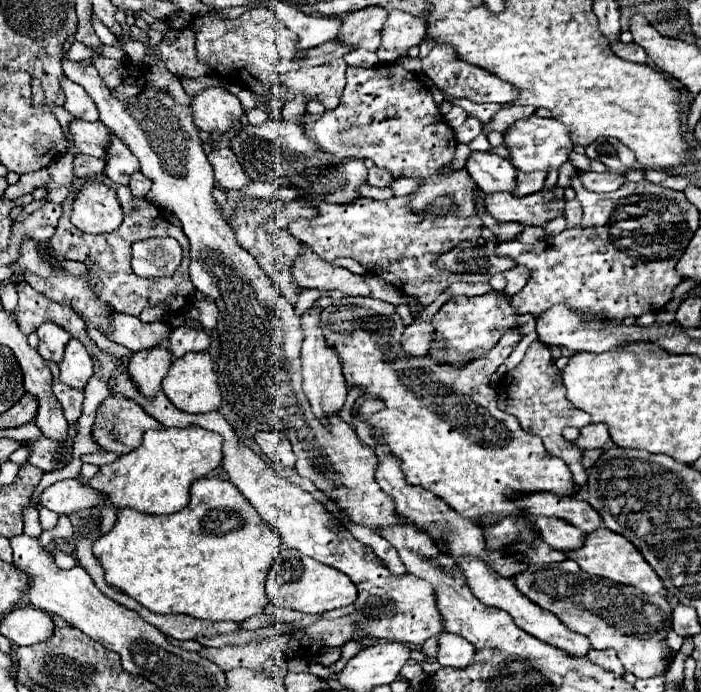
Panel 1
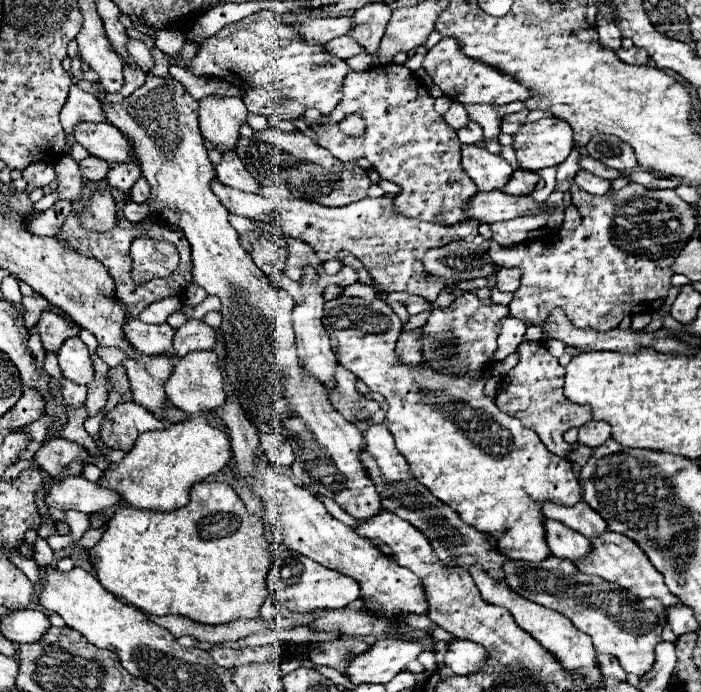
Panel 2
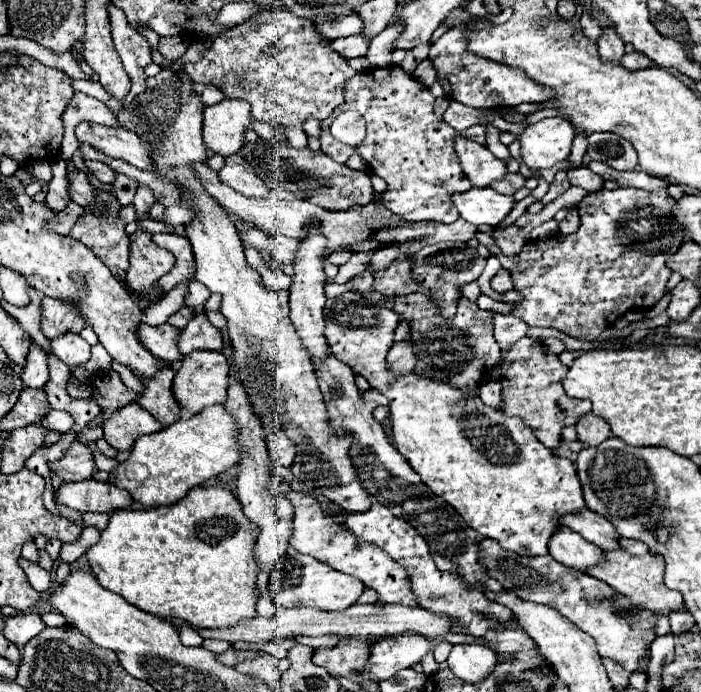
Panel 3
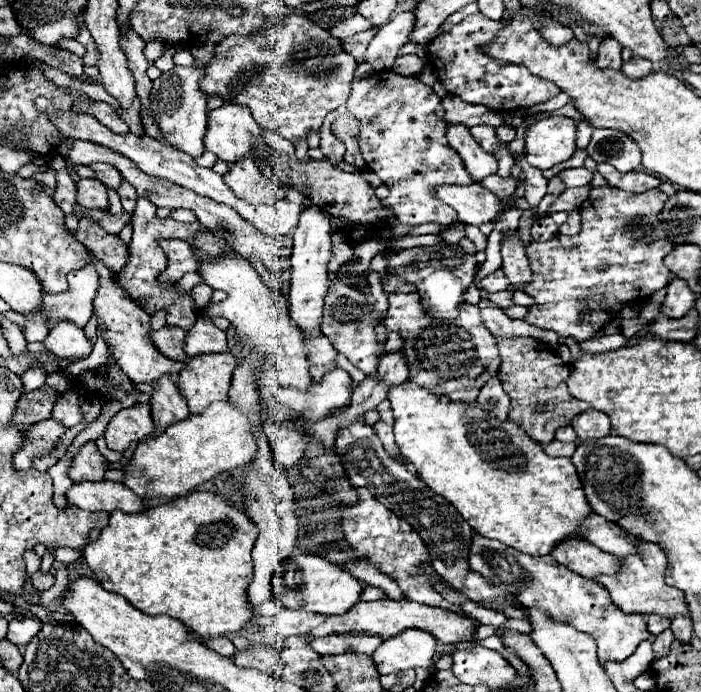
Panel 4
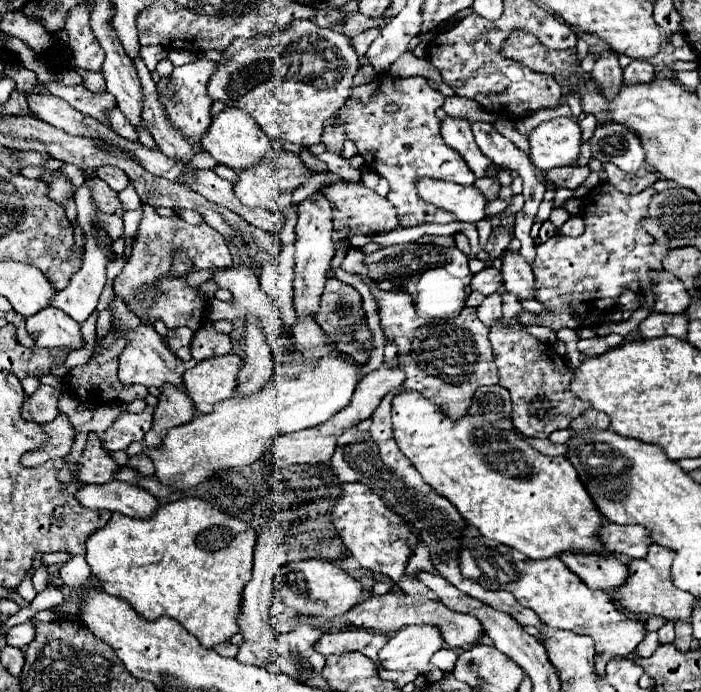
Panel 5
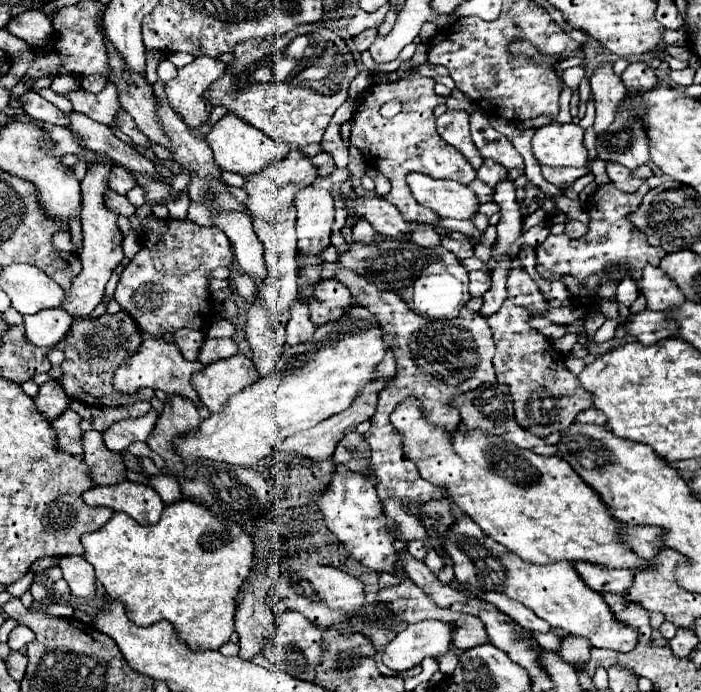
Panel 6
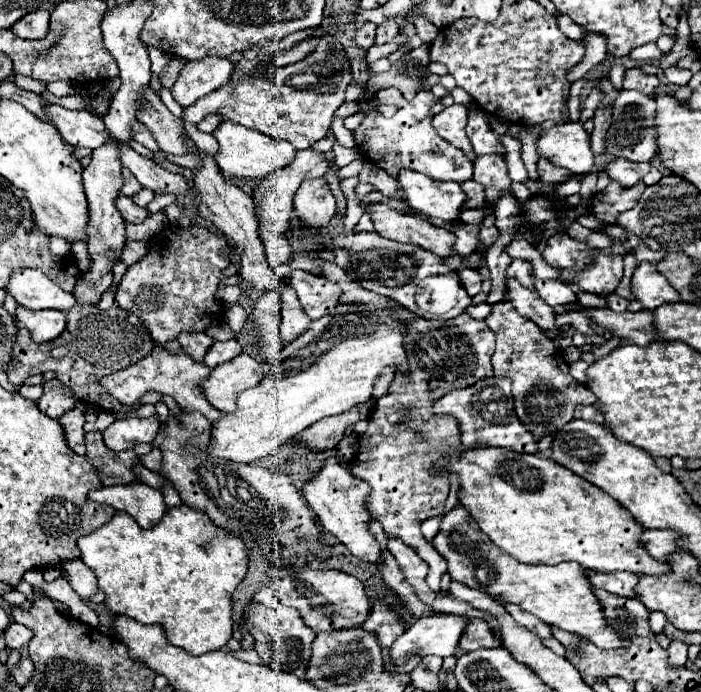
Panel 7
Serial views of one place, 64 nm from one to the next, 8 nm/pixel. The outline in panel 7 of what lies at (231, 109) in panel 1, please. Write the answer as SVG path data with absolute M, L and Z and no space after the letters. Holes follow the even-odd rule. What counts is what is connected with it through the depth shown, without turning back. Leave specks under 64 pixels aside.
M230 120L222 122L212 132L212 136L218 142L218 154L214 156L214 160L218 162L218 166L220 166L220 170L224 174L234 176L234 178L260 180L260 178L268 176L270 172L274 172L276 168L282 168L282 166L290 164L294 160L294 154L296 154L296 150L292 148L292 144L272 140L270 136L264 136L262 132L248 130L248 128L240 126L240 124L232 124Z

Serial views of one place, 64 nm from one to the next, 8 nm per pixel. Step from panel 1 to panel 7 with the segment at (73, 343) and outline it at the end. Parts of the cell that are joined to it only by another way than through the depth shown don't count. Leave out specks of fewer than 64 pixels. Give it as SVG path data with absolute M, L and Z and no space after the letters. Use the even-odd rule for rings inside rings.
M22 306L16 308L16 318L22 326L28 328L30 336L34 342L50 342L56 336L60 336L66 328L66 312L62 310L40 310L40 312L30 312Z

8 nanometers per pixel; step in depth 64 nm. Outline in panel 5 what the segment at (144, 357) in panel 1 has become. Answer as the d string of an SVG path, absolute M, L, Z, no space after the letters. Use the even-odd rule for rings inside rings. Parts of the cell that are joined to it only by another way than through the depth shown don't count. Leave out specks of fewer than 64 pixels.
M164 384L158 396L158 404L154 408L154 426L144 436L144 444L150 448L158 446L170 428L182 426L190 422L194 416L196 410L186 392L180 388L172 388L170 384Z

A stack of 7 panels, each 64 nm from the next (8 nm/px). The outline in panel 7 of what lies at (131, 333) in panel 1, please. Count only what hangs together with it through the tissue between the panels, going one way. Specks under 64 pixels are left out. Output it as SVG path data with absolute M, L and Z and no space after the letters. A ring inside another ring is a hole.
M182 332L182 334L178 336L178 342L180 342L182 350L184 350L188 356L192 356L192 360L202 362L204 352L212 346L214 340L212 340L210 336L206 336L204 332Z

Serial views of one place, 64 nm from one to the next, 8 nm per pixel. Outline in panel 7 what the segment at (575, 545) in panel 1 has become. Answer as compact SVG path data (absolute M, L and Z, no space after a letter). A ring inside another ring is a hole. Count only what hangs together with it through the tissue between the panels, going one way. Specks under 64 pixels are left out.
M586 572L590 578L590 584L594 588L602 588L606 592L618 594L618 596L634 596L634 584L638 582L638 576L632 572Z

